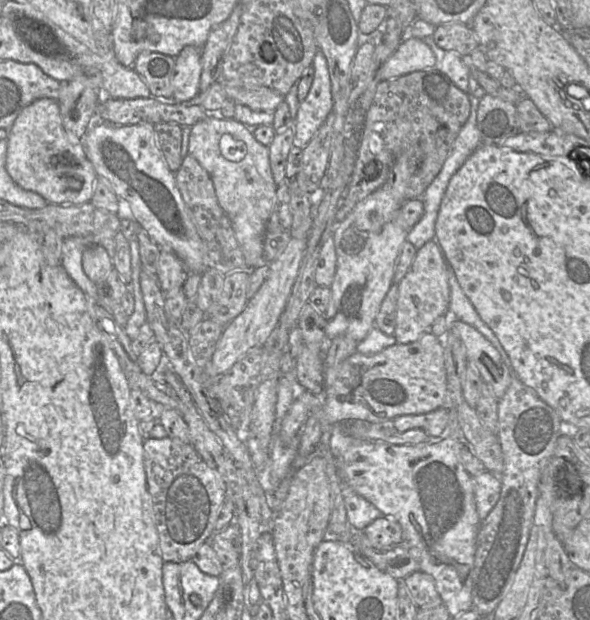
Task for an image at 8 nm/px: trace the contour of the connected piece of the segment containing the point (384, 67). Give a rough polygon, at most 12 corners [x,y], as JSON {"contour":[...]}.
{"contour":[[408,37],[378,68],[377,81],[433,68],[422,39]]}

